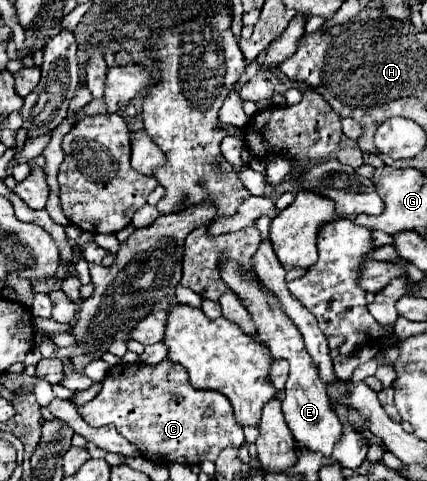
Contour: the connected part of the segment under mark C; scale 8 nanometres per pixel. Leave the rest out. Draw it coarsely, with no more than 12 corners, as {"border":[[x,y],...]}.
{"border":[[116,364],[78,414],[156,464],[238,448],[230,400],[182,364]]}

